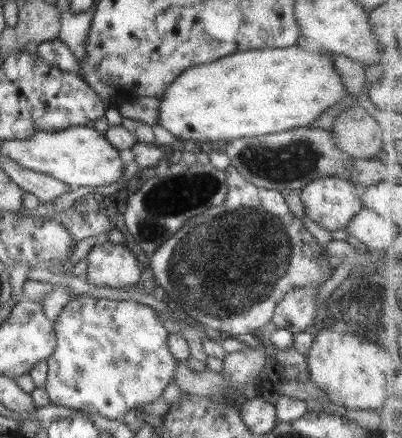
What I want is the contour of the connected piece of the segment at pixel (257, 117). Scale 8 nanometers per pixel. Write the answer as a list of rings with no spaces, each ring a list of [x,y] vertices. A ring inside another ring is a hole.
[[[296,45],[286,48],[259,48],[217,58],[211,63],[185,68],[166,86],[158,103],[157,121],[166,132],[180,139],[198,142],[230,142],[237,138],[271,135],[306,127],[329,106],[347,96],[340,76],[325,53],[309,52]]]

